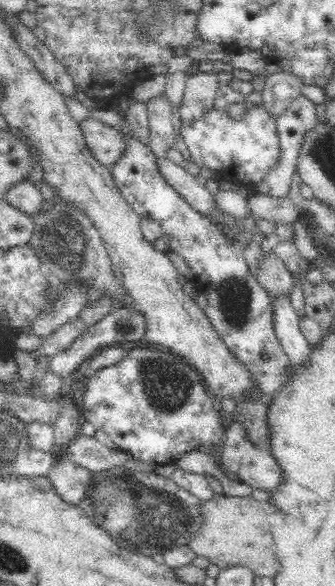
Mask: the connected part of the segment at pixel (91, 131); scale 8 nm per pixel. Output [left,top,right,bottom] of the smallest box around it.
[81,117,129,167]

